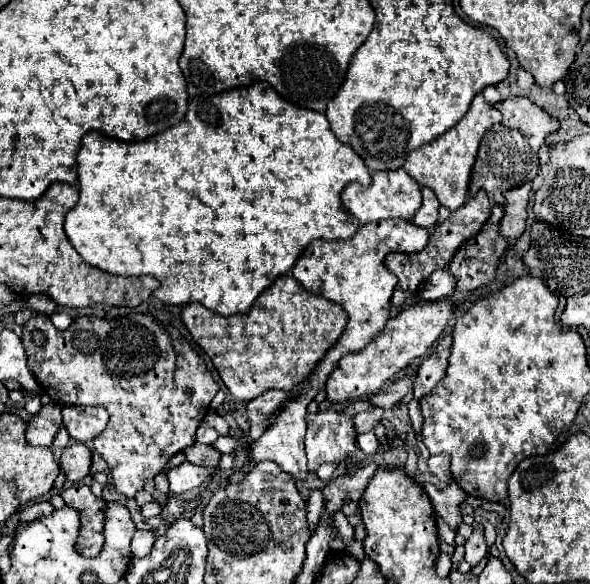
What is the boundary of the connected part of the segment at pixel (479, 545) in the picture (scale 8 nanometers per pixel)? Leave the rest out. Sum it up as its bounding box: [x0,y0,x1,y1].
[464,524,488,566]

